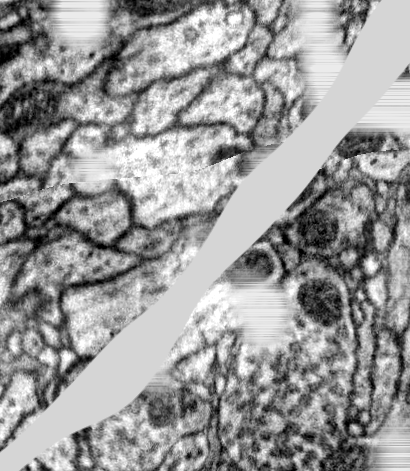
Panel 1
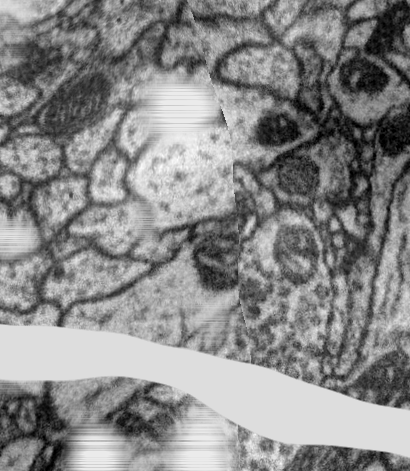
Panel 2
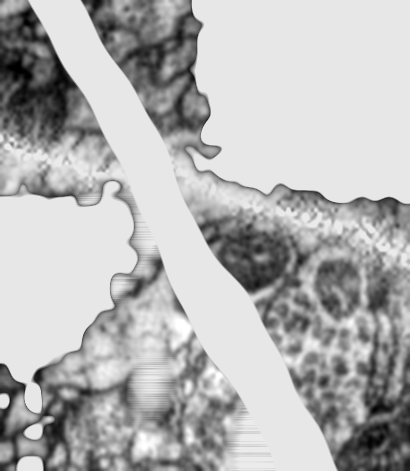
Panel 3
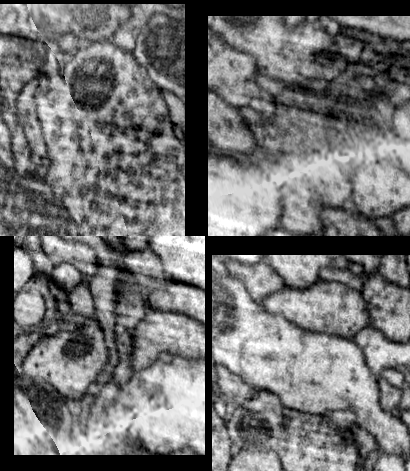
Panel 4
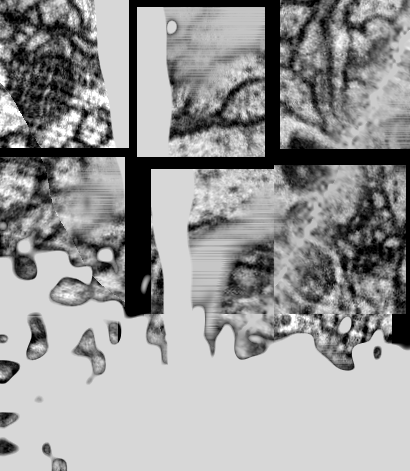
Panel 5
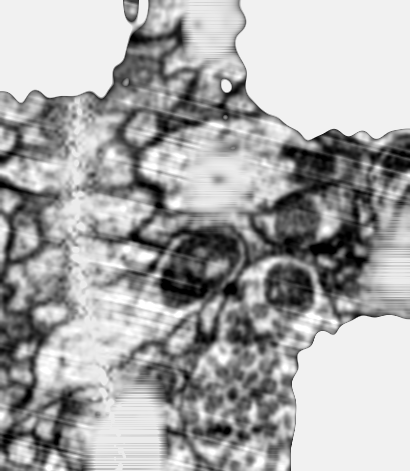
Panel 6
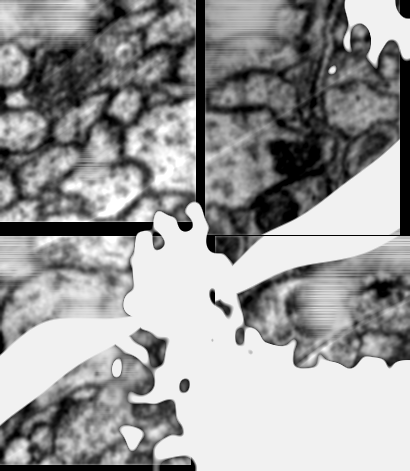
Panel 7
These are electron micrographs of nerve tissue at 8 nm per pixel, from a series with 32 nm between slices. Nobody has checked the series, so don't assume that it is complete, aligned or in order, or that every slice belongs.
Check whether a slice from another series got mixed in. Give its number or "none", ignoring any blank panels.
none

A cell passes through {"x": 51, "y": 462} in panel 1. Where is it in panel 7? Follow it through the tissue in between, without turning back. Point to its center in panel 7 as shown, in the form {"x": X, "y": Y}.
{"x": 18, "y": 455}

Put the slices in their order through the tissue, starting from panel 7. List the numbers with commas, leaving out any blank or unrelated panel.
7, 6, 5, 4, 3, 2, 1

